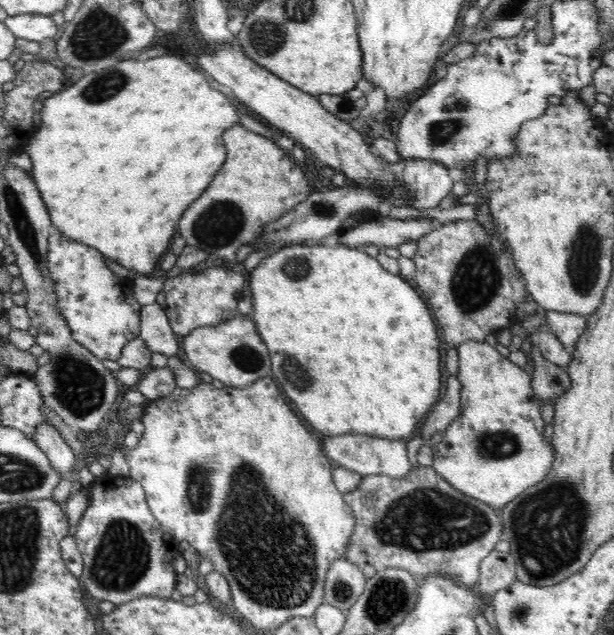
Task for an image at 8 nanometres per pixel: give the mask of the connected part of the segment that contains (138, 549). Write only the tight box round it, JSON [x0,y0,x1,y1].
[74,474,178,605]

